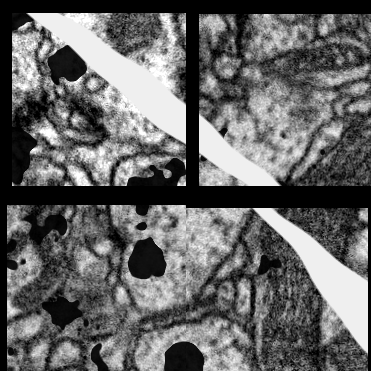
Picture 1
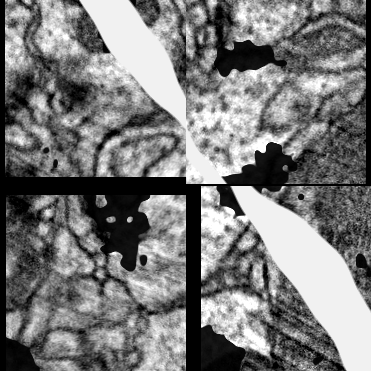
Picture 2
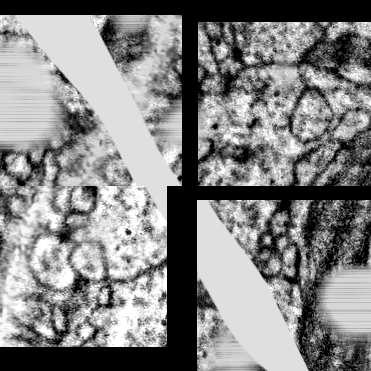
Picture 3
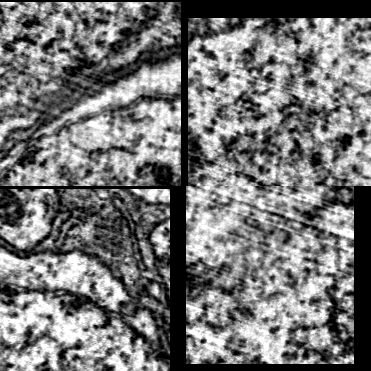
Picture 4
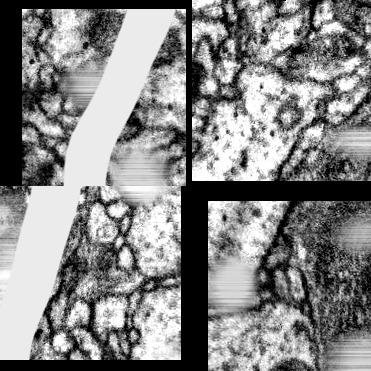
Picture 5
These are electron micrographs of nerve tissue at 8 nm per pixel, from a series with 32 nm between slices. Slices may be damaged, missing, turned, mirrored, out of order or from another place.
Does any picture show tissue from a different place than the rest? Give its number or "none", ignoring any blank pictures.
4

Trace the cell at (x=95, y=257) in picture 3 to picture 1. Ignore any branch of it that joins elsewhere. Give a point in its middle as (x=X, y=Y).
(x=121, y=294)

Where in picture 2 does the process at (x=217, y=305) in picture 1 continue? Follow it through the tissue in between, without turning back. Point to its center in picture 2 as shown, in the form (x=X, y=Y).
(x=246, y=263)

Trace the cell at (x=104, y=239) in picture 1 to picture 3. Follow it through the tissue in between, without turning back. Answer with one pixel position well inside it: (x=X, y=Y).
(x=83, y=198)

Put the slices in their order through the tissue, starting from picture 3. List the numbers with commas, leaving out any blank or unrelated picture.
3, 2, 5, 1

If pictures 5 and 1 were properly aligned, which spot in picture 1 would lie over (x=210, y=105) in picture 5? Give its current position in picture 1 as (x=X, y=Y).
(x=209, y=103)

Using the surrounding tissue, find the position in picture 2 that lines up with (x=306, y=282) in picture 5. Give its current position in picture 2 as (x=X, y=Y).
(x=266, y=271)

